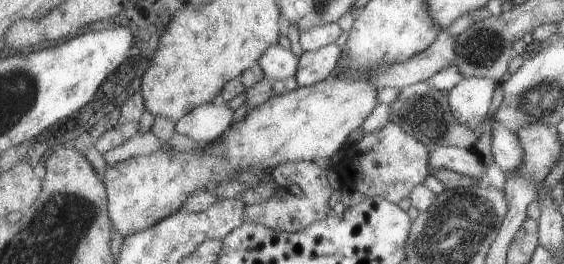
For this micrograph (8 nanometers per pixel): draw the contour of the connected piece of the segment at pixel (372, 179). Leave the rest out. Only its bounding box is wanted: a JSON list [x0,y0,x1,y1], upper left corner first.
[335,121,431,204]

